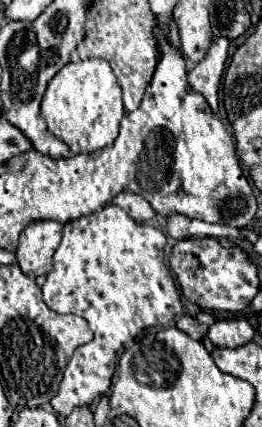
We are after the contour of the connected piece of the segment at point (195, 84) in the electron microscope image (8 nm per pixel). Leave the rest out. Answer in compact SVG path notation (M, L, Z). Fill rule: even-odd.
M225 36L215 38L207 56L193 70L189 70L191 92L203 92L213 112L217 112L217 90L227 60L227 48L229 48L229 38Z

